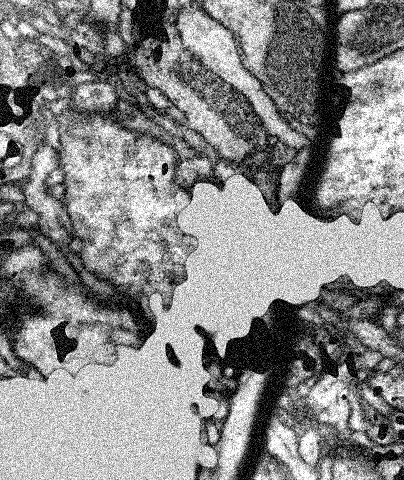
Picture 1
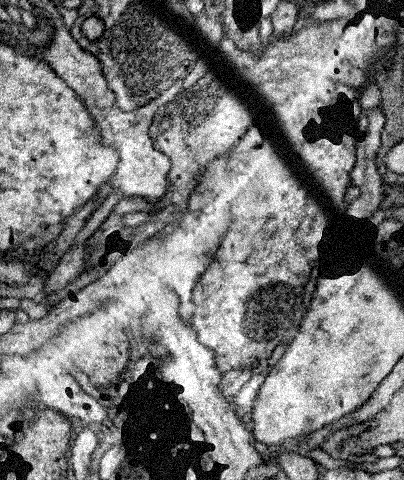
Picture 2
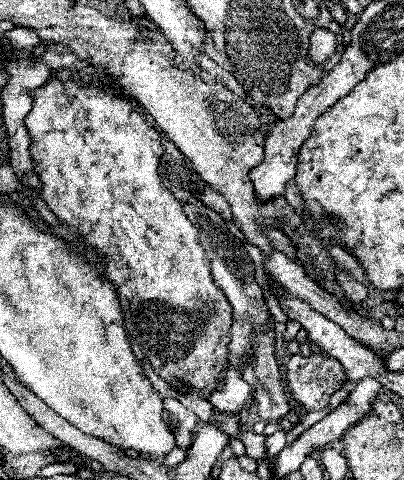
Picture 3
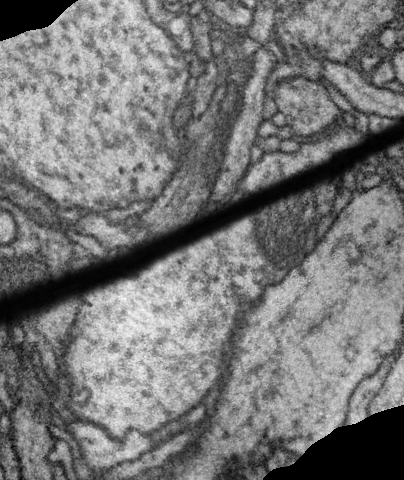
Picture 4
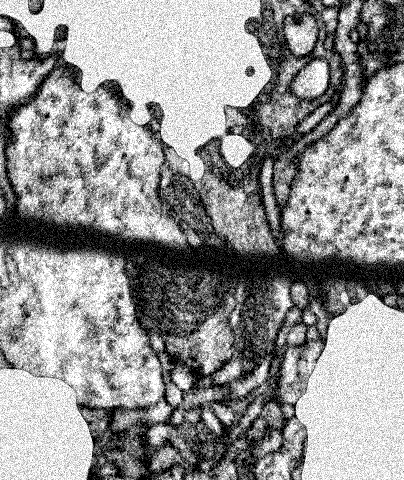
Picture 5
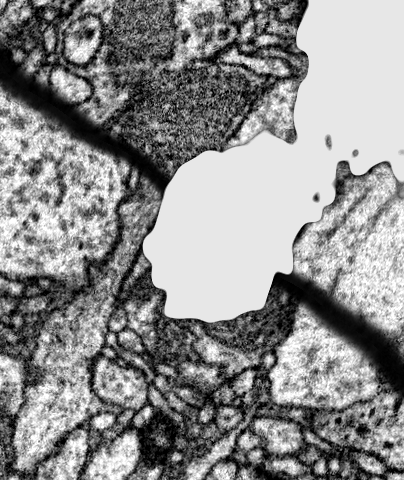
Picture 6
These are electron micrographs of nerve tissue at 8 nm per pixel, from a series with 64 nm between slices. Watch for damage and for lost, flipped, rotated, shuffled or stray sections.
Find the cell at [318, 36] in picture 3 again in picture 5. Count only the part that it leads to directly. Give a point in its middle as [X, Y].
[311, 81]

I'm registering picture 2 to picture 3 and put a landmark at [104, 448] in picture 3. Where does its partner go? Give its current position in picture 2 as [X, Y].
[321, 429]

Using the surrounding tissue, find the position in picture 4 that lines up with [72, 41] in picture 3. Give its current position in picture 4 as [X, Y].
[50, 404]

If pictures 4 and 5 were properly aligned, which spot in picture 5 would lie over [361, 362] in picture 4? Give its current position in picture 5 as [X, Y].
[17, 312]

